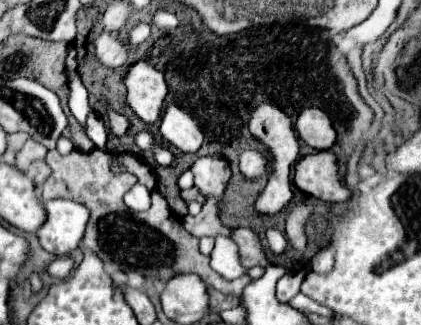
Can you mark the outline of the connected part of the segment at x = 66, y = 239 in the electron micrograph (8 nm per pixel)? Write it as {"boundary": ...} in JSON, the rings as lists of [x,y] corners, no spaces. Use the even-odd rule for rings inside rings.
{"boundary":[[[66,199],[44,201],[44,209],[46,221],[36,231],[42,249],[52,255],[68,255],[70,251],[78,249],[90,217],[88,209]]]}

